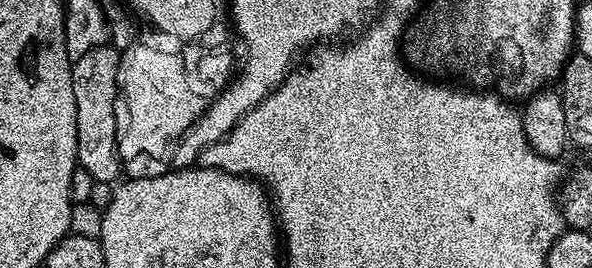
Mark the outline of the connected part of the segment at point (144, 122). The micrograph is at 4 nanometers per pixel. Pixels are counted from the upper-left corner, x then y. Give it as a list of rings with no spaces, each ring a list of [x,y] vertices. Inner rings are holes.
[[[136,44],[121,52],[117,81],[116,146],[126,155],[158,151],[178,131],[187,131],[208,107],[192,91],[180,56],[152,45]]]

